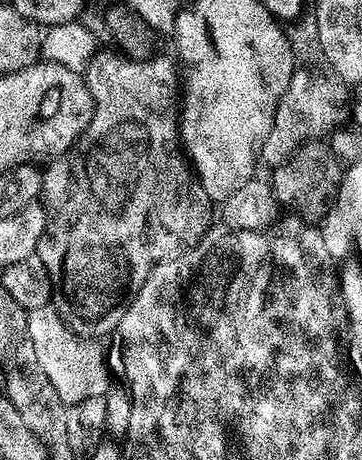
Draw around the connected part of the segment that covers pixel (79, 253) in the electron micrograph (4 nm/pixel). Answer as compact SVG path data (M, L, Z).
M96 51L94 53L86 70L88 91L92 96L90 123L84 128L84 134L65 153L61 153L60 156L51 158L47 162L47 165L49 164L48 170L45 168L42 173L44 182L40 192L44 210L48 213L48 226L44 232L44 237L40 240L38 256L42 259L42 263L52 280L55 308L68 319L81 317L84 321L96 321L99 317L106 316L107 313L114 312L113 314L115 314L121 306L136 296L136 292L144 286L150 271L159 261L165 261L167 257L173 256L185 242L195 243L199 241L210 228L210 222L208 222L210 198L206 195L204 188L200 186L200 178L196 176L180 144L177 62L173 58L172 62L168 57L156 57L157 55L149 55L143 59L133 59L123 52L115 52L102 53L102 51Z

